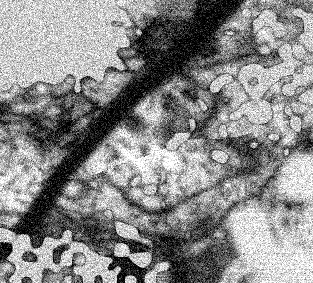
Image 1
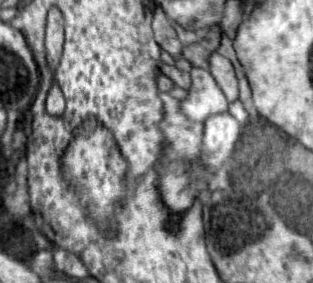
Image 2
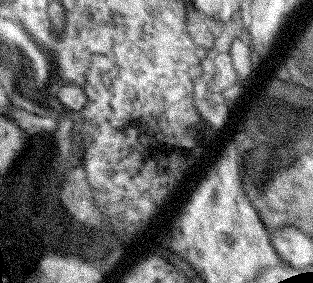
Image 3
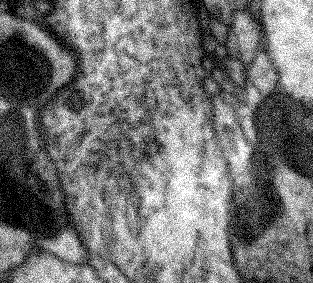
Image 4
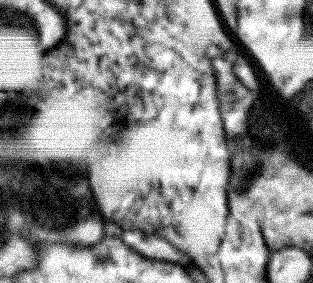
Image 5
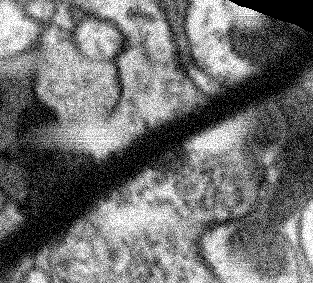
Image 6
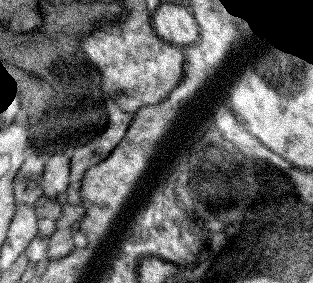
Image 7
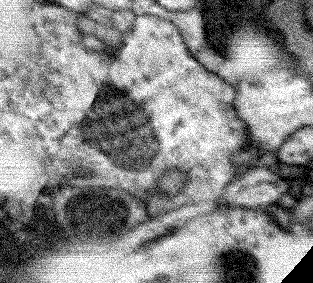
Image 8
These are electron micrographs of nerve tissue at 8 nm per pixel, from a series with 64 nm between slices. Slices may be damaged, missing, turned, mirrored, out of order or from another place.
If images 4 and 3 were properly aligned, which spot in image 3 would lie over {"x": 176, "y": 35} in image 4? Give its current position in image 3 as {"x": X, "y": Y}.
{"x": 167, "y": 28}

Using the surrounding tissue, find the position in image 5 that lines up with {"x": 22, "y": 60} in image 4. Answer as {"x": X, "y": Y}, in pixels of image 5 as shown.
{"x": 10, "y": 21}

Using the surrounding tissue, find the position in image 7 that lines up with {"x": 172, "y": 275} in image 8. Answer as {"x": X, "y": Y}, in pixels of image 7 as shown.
{"x": 273, "y": 108}

